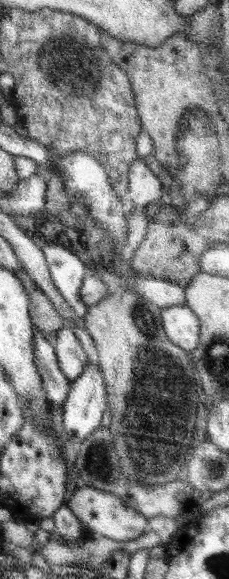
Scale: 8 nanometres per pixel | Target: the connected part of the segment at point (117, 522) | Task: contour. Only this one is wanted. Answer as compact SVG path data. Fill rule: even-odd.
M80 484L74 490L68 508L78 517L84 529L91 530L97 537L111 540L130 541L138 539L147 531L148 517L130 508L119 496Z

